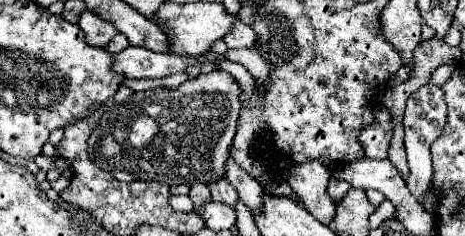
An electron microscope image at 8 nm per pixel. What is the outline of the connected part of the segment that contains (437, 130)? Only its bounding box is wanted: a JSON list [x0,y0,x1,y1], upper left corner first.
[403,83,447,201]

